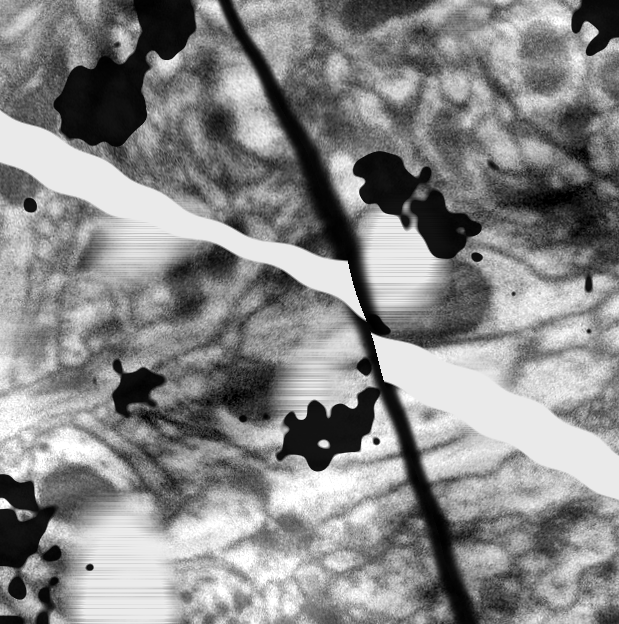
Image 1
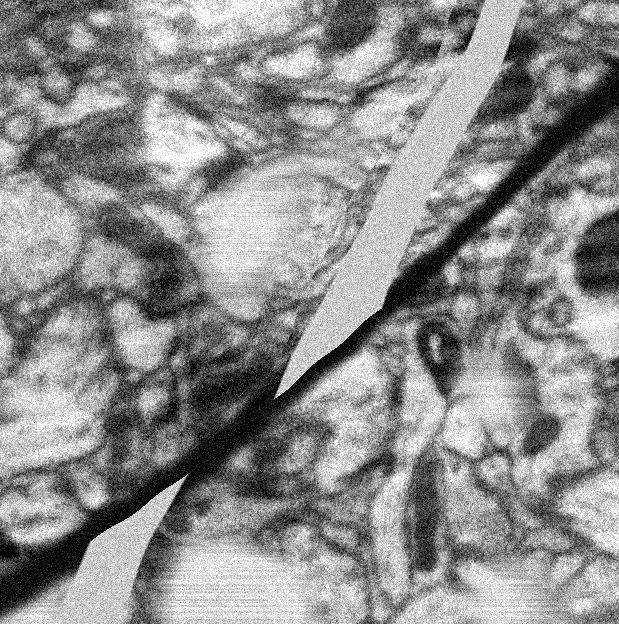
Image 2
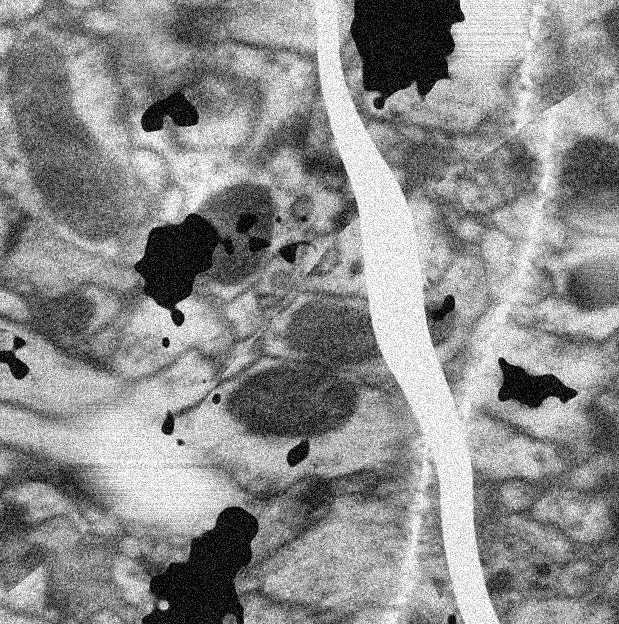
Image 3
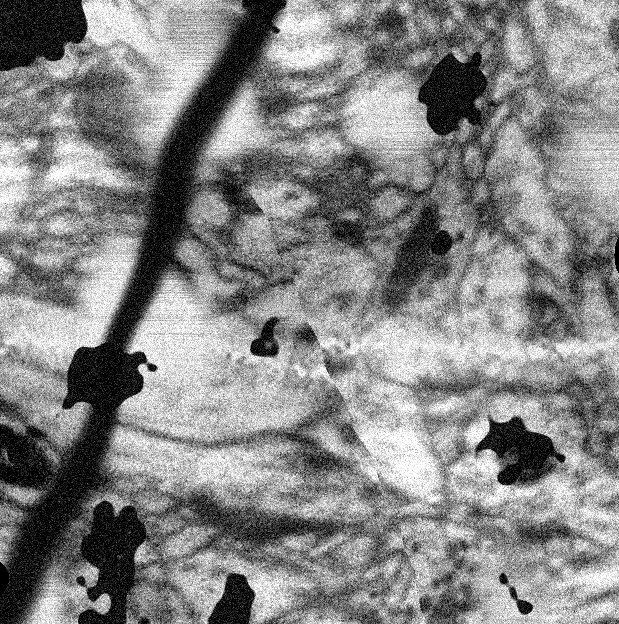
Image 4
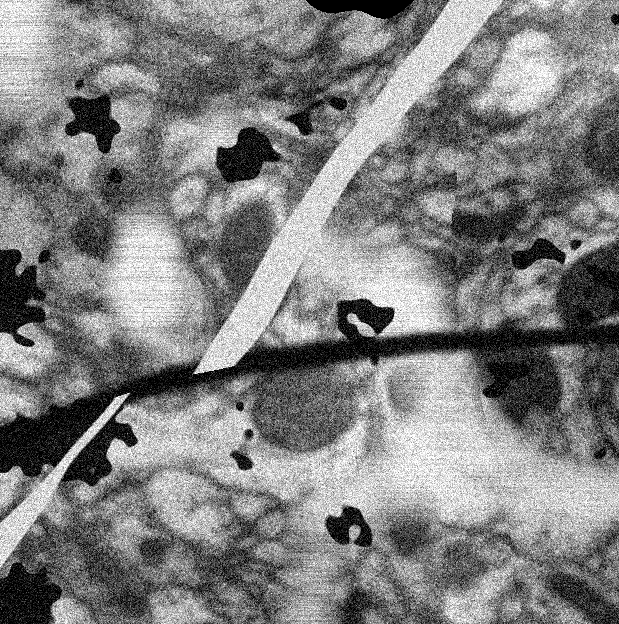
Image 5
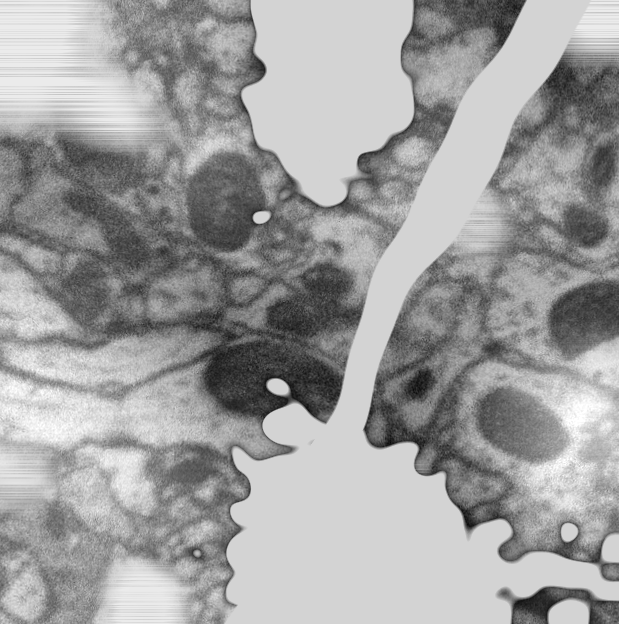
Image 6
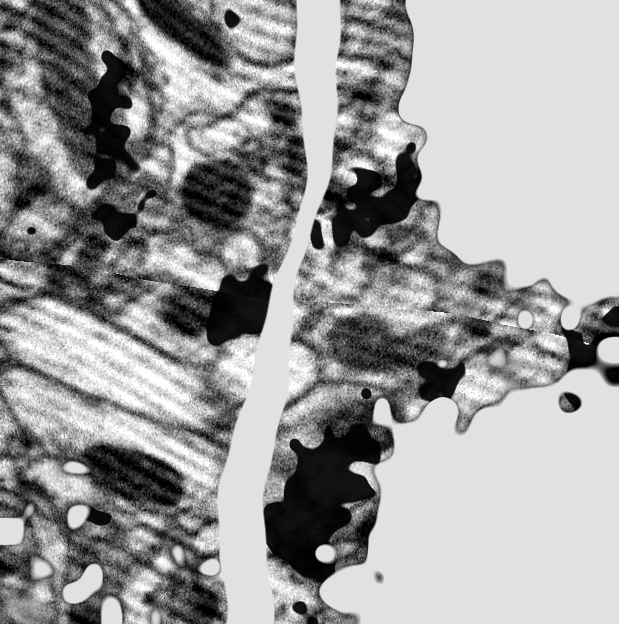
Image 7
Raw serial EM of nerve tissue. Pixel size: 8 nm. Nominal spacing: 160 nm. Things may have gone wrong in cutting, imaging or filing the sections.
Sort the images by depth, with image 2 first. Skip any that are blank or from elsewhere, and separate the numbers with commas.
2, 5, 6, 3, 7, 4, 1

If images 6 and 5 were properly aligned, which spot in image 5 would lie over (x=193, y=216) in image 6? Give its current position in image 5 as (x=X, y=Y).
(x=217, y=244)

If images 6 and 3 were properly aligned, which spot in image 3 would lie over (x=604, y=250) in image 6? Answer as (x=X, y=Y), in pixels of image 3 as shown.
(x=617, y=201)

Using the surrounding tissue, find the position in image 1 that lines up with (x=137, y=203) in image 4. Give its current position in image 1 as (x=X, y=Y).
(x=508, y=166)

